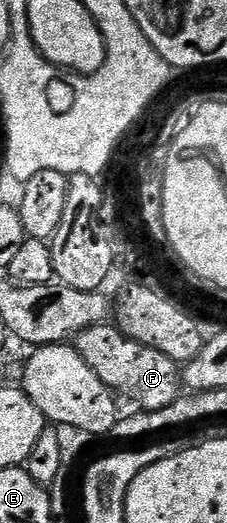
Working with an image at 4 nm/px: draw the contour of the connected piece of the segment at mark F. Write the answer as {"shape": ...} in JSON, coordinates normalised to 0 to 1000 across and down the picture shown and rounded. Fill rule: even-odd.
{"shape":[[[498,620],[388,625],[335,639],[317,658],[352,686],[423,709],[423,725],[441,725],[441,732],[471,736],[507,753],[577,759],[612,784],[705,786],[784,765],[806,750],[789,692],[551,644]]]}

